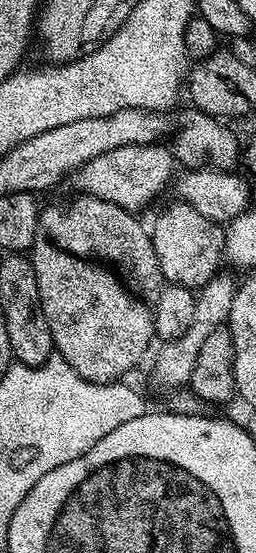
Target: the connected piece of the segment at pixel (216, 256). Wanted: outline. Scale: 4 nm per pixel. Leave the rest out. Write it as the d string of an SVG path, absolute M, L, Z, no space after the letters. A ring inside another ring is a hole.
M174 204L156 219L155 229L153 225L150 230L151 242L157 251L164 282L198 291L220 272L219 264L224 264L225 229L220 222L205 219L201 211L195 211L189 204Z

